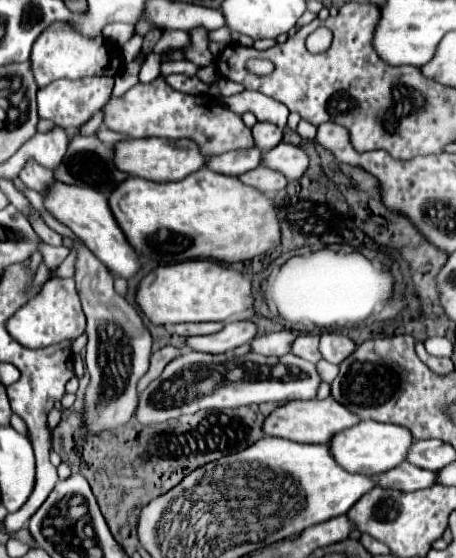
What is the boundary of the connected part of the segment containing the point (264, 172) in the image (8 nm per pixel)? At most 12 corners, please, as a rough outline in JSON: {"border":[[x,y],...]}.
{"border":[[265,165],[239,175],[245,185],[277,193],[289,183]]}

